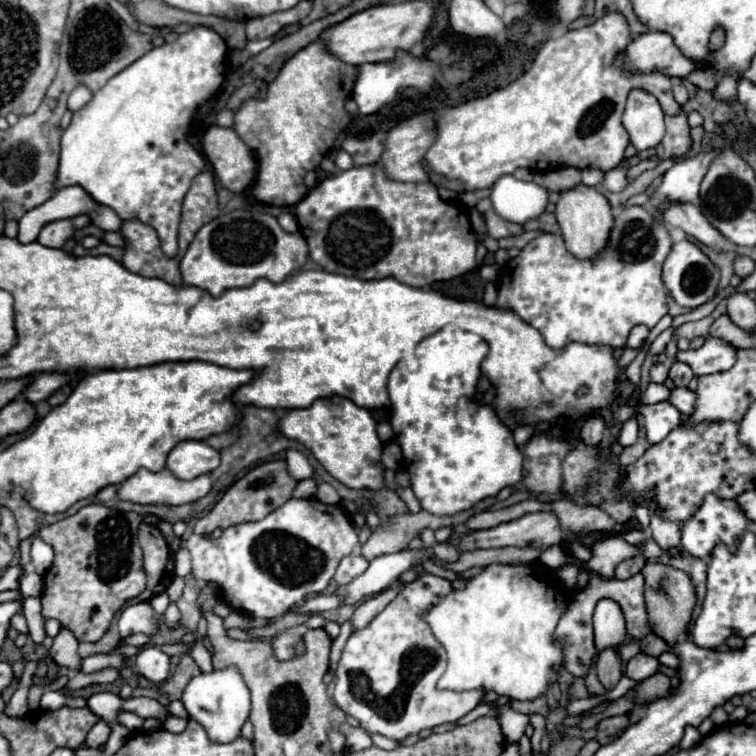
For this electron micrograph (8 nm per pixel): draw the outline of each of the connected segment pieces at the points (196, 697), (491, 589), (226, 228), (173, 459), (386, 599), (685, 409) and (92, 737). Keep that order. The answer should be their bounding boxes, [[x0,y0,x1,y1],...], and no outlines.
[[181,667,249,743],[427,565,567,701],[181,209,309,297],[167,441,219,479],[351,589,399,633],[667,387,695,415],[85,721,111,749]]

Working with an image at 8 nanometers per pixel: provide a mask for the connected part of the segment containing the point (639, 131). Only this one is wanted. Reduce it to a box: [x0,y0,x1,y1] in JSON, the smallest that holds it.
[623,89,665,151]

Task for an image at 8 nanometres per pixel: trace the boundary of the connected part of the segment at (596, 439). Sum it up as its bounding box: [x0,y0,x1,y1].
[580,415,605,445]

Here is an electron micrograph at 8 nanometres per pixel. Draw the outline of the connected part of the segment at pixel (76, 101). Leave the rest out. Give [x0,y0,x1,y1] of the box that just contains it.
[69,85,93,111]

